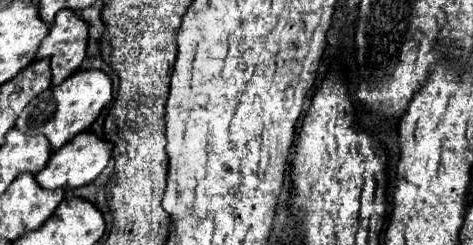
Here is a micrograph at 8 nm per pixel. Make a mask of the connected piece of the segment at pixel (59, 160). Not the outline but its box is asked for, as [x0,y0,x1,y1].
[35,132,113,192]

